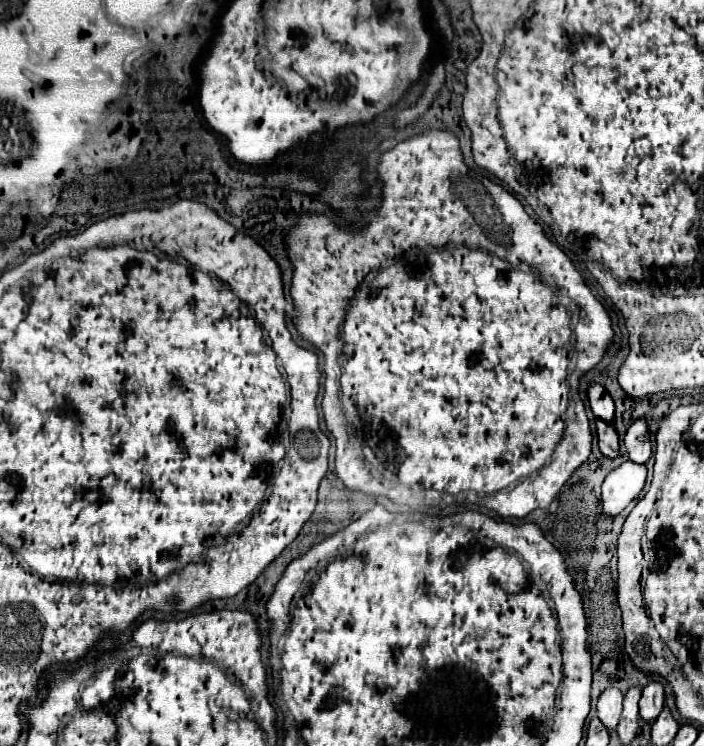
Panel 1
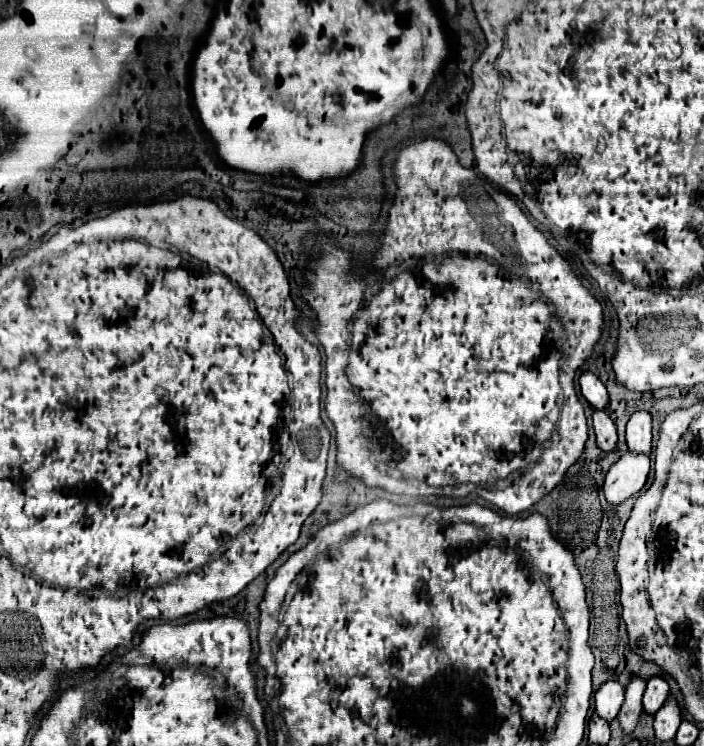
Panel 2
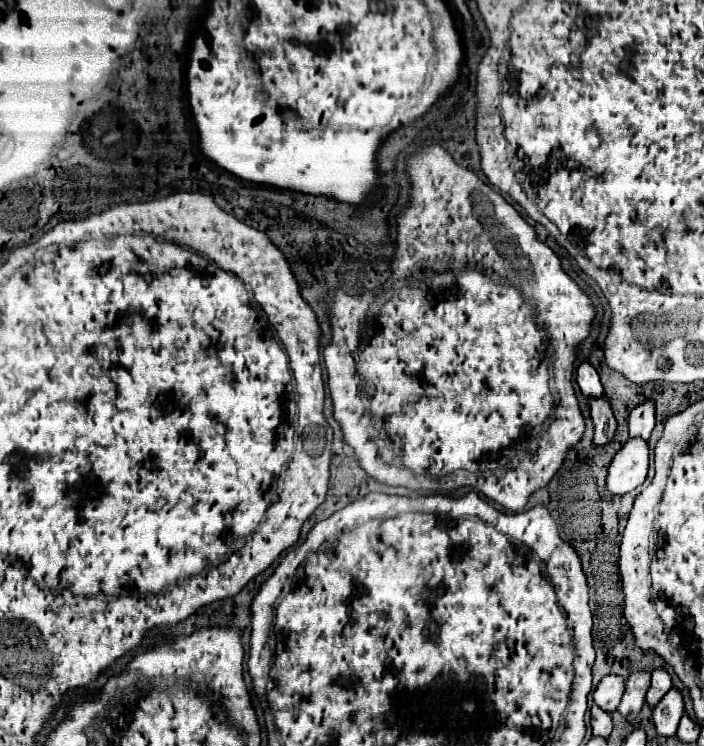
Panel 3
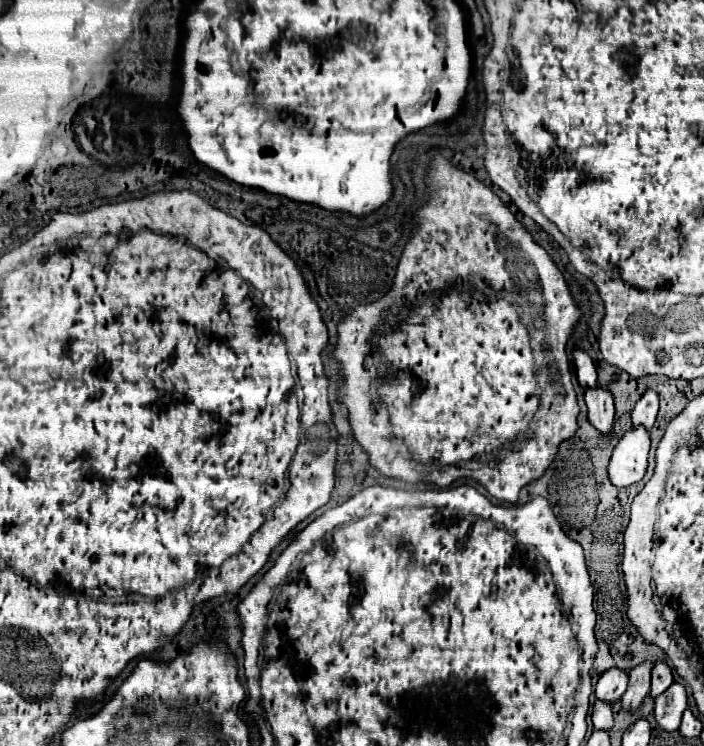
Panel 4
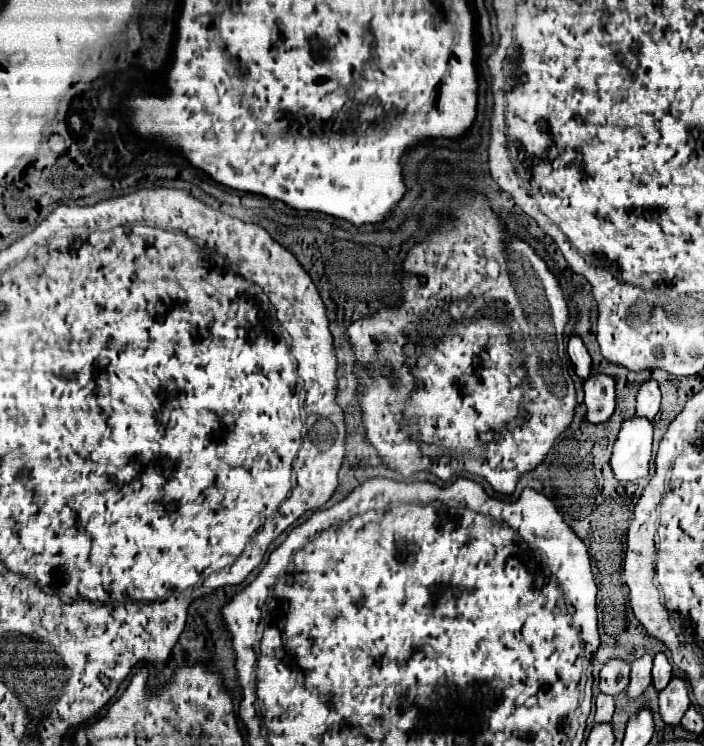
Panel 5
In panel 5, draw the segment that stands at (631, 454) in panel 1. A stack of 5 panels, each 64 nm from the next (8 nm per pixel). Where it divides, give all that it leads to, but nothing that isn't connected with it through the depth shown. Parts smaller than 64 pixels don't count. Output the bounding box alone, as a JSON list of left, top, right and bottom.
[636,380,660,422]

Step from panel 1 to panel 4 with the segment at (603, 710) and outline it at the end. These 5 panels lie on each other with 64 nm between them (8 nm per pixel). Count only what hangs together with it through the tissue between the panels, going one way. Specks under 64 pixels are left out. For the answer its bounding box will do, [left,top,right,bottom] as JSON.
[594,668,628,704]

